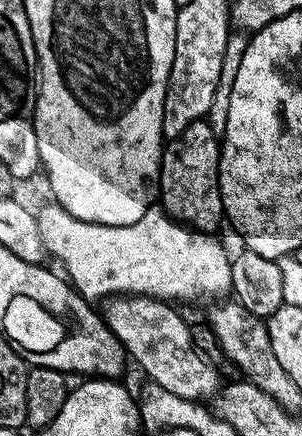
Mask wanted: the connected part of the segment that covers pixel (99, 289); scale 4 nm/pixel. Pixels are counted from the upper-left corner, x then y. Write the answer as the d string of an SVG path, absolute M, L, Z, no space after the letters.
M55 202L36 212L38 234L42 234L44 251L61 264L63 275L73 288L89 302L107 301L114 296L153 296L155 300L208 300L224 298L232 290L232 256L215 239L215 235L197 232L172 219L163 207L150 206L138 222L130 226L106 226L82 222Z

